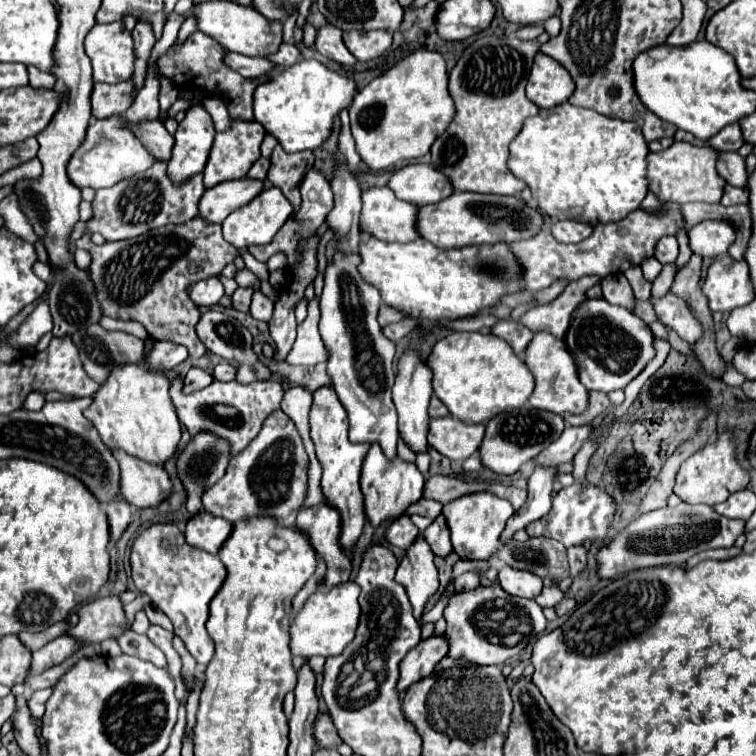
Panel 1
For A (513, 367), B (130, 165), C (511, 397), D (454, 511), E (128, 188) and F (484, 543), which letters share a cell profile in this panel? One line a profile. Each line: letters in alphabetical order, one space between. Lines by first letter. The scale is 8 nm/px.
A C
B
D F
E

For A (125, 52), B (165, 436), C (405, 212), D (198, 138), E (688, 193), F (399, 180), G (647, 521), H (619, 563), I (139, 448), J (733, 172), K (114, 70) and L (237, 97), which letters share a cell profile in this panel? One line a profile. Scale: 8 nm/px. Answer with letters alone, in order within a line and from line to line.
A K
B I
C
D
E
F
G H
J
L

